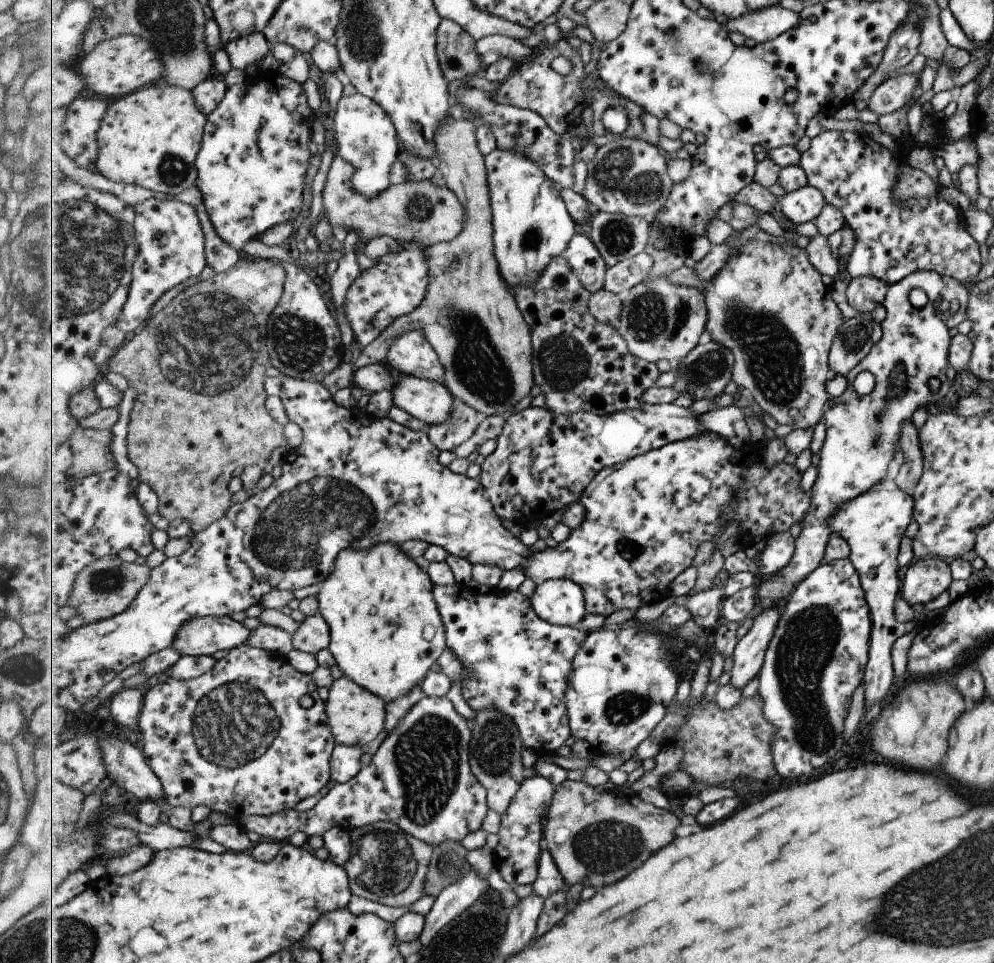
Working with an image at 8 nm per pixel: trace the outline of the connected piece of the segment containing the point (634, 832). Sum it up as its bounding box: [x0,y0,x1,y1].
[544,778,681,886]

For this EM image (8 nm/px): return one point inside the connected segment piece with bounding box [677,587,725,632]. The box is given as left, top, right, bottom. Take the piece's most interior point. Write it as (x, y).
(706, 607)

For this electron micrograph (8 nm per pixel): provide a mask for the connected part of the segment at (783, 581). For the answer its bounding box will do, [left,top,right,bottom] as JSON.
[756,271,951,613]

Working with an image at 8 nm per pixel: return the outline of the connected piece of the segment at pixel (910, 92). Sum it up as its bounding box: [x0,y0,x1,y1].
[865,74,918,116]

